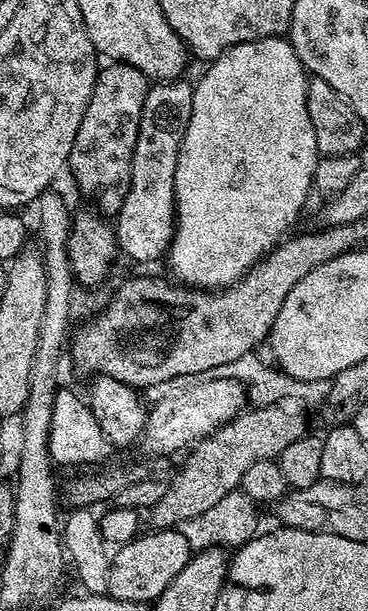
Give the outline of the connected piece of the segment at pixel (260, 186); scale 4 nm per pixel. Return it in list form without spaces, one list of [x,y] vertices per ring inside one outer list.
[[[267,37],[248,43],[238,43],[230,47],[211,62],[212,65],[195,82],[192,90],[192,110],[184,138],[180,141],[180,154],[176,160],[174,171],[174,199],[176,200],[176,230],[172,233],[172,245],[166,254],[166,262],[172,268],[171,276],[177,282],[197,289],[215,291],[232,285],[239,277],[243,277],[260,258],[272,252],[281,241],[293,232],[292,224],[300,217],[304,204],[308,201],[308,193],[313,192],[312,180],[314,167],[318,160],[314,123],[310,123],[310,115],[306,111],[306,91],[309,74],[298,59],[292,42],[278,37]]]

